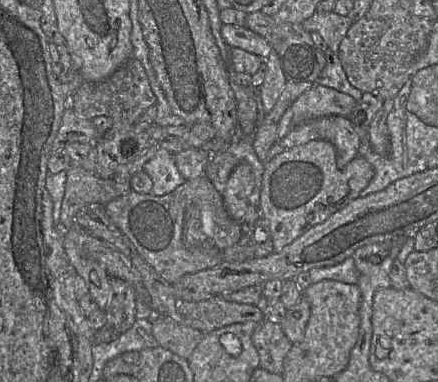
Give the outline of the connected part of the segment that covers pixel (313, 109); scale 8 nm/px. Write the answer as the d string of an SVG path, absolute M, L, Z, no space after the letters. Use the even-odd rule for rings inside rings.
M313 84L301 94L279 119L278 139L290 130L312 119L322 116L348 116L354 110L356 101L347 94L330 87Z

